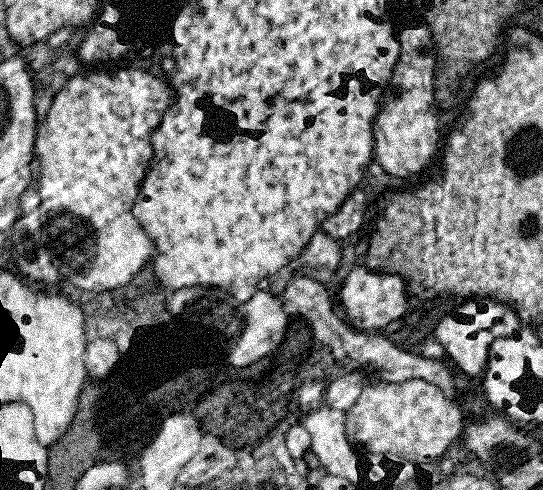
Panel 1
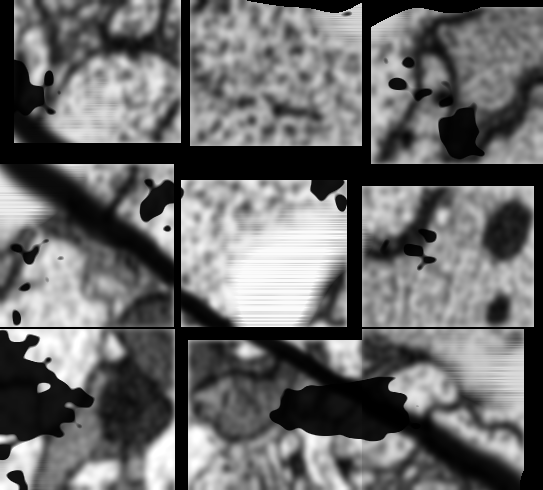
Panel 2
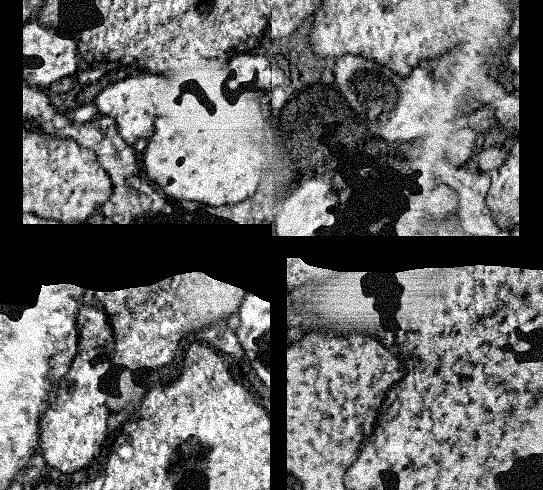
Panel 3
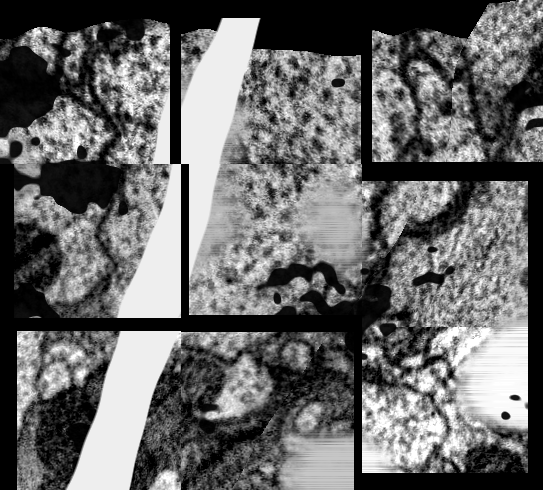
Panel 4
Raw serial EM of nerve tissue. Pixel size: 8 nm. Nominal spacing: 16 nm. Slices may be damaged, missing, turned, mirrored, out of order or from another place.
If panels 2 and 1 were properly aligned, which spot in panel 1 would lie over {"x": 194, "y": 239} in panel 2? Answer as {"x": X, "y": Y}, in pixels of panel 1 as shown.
{"x": 224, "y": 202}

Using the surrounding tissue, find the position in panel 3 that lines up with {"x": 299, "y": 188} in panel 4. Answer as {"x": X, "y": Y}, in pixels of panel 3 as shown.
{"x": 502, "y": 436}

